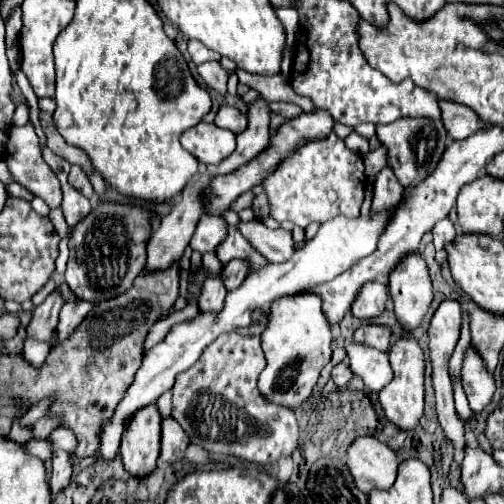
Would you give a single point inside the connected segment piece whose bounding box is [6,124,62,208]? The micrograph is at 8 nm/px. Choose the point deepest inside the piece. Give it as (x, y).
(23, 156)

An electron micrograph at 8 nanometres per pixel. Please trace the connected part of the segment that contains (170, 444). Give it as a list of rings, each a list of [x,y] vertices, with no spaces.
[[[172,418],[162,420],[162,446],[160,446],[160,460],[164,462],[178,462],[184,458],[190,440],[188,434],[176,424]]]

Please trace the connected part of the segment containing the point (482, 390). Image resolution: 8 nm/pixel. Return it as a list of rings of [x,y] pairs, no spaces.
[[[468,348],[462,366],[462,386],[468,396],[472,412],[482,412],[494,396],[494,378],[486,372],[484,362],[474,348]]]

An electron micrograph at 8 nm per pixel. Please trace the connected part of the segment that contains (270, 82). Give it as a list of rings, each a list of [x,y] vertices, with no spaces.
[[[236,70],[239,82],[248,85],[260,93],[268,102],[292,102],[300,106],[304,112],[312,112],[316,106],[306,96],[298,95],[283,74],[279,76],[260,76],[244,70]]]

